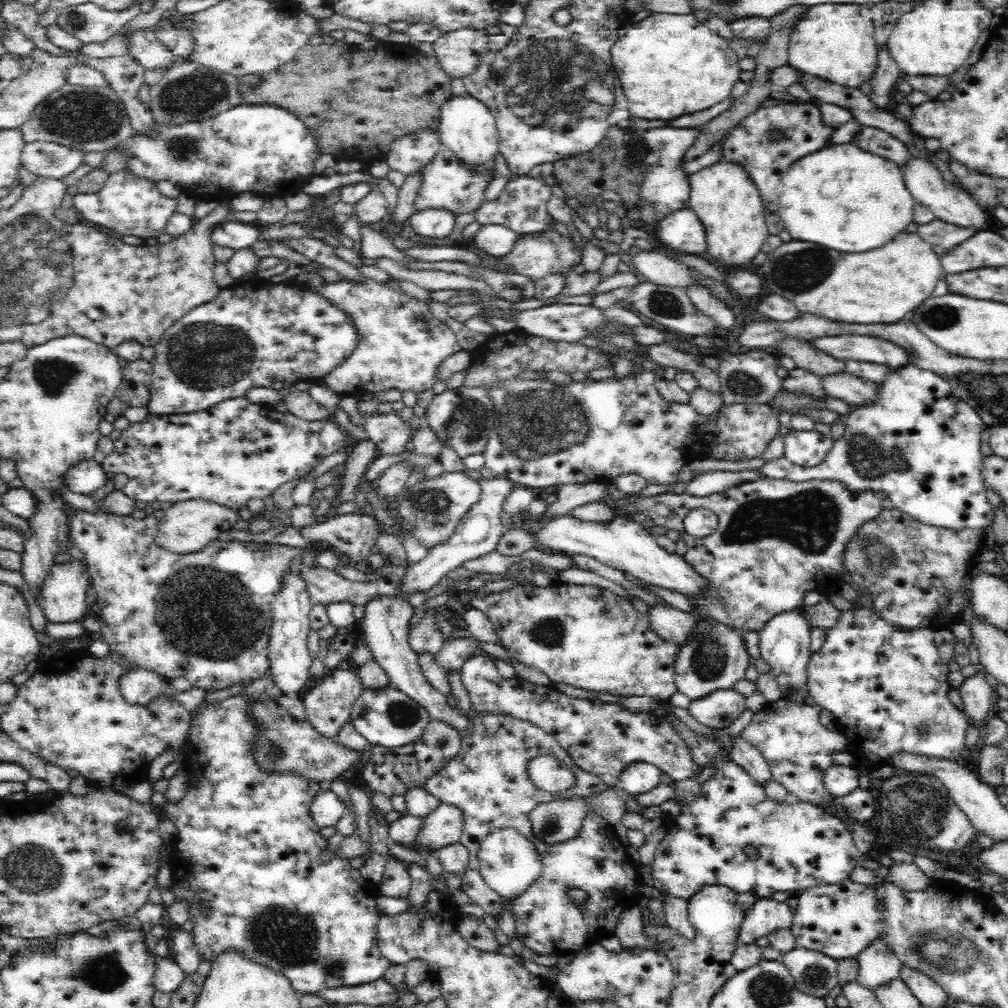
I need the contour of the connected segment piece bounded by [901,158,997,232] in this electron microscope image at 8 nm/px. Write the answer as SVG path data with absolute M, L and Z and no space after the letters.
M912 158L901 170L907 190L912 194L915 203L930 208L936 219L959 228L976 229L976 232L991 230L997 224L995 218L983 210L970 194L944 180L933 164L924 159Z

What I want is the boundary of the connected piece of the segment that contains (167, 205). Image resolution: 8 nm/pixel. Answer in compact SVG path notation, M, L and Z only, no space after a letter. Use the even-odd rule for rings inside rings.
M120 170L109 176L104 187L96 194L76 194L73 196L74 209L84 220L112 230L120 236L136 236L141 239L156 238L165 232L168 220L175 214L177 200L162 196L156 187L157 182L136 177L128 170Z

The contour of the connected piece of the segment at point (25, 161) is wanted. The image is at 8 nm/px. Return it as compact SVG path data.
M29 142L23 146L21 163L36 177L64 179L84 161L84 151L54 142Z

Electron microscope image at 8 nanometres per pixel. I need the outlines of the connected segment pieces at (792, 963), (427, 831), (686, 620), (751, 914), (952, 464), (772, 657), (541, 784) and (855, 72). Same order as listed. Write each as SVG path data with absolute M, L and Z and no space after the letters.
M797 946L780 960L788 967L800 992L822 998L839 985L837 961L822 952Z
M440 803L423 818L422 828L414 843L429 850L440 850L458 841L462 831L461 810L451 804Z
M670 605L650 606L648 623L660 638L684 647L691 640L690 634L696 628L698 621L690 613L678 610Z
M759 898L744 912L744 921L738 931L737 946L754 944L769 932L791 928L794 916L788 904L775 899Z
M908 363L888 373L887 377L882 382L879 382L875 399L860 406L854 405L850 407L850 413L846 415L844 420L844 433L838 440L834 440L832 450L828 451L828 454L826 454L824 460L819 465L813 467L798 466L792 464L785 456L782 456L768 460L761 468L758 468L760 469L760 473L762 473L762 477L786 479L794 482L806 482L806 480L836 480L841 482L850 492L864 492L866 490L874 491L877 494L880 492L880 494L886 494L886 497L892 501L894 508L910 516L914 516L916 520L920 520L921 524L939 526L940 528L946 528L948 530L962 530L962 528L984 529L986 526L992 524L995 518L995 510L992 509L986 497L987 488L984 486L984 479L982 479L982 468L984 468L982 460L984 460L985 456L982 455L980 450L980 434L989 426L982 421L980 415L978 415L978 412L974 410L972 405L964 402L962 399L955 398L954 389L946 379L930 370L920 369L916 364Z
M790 610L776 614L764 625L762 630L757 632L760 642L760 657L770 667L770 674L778 683L781 698L788 703L805 705L805 700L809 696L807 669L812 657L811 629L808 619L800 610Z
M536 756L528 762L526 771L531 782L549 794L568 790L576 784L576 777L571 770L553 756Z
M830 3L811 6L803 17L793 24L788 43L787 64L799 72L814 74L842 86L859 88L862 82L870 82L872 79L877 67L877 52L875 26L869 6Z

